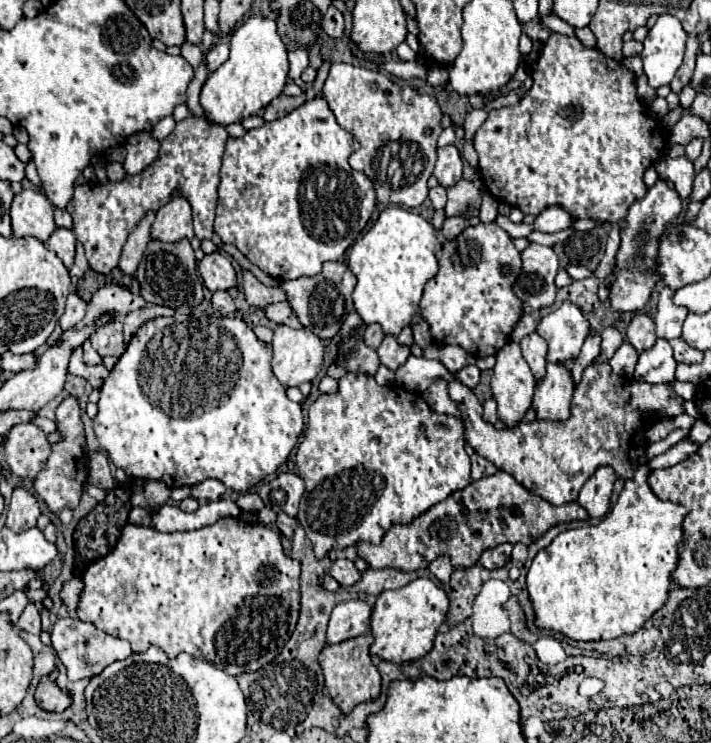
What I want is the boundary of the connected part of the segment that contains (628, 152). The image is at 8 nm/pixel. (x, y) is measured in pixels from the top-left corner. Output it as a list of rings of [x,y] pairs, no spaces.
[[[552,33],[548,37],[548,41],[544,43],[538,59],[532,63],[530,73],[532,73],[532,79],[534,79],[532,89],[516,105],[508,105],[504,109],[492,109],[488,113],[488,119],[484,121],[484,125],[474,135],[474,149],[478,153],[478,161],[480,161],[478,167],[480,167],[482,181],[484,181],[486,189],[496,199],[506,201],[512,207],[518,207],[524,215],[540,215],[544,209],[560,205],[564,211],[568,211],[572,215],[572,219],[594,219],[594,221],[600,221],[600,223],[618,223],[620,219],[626,217],[628,207],[636,199],[642,199],[646,195],[648,187],[644,183],[644,173],[660,157],[664,157],[666,149],[668,149],[668,145],[654,145],[656,133],[664,141],[668,139],[668,129],[664,129],[664,125],[660,121],[656,121],[650,115],[650,111],[646,109],[646,105],[638,99],[638,93],[636,93],[636,73],[630,71],[620,59],[606,57],[598,47],[586,47],[578,37],[568,37],[568,35],[560,35],[560,33]]]

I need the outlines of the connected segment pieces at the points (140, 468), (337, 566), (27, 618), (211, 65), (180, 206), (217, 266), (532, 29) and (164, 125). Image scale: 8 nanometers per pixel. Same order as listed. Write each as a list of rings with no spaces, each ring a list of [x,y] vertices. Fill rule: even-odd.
[[[176,313],[172,317],[156,317],[156,319],[150,319],[150,321],[146,321],[136,331],[136,335],[128,343],[124,355],[118,359],[118,363],[110,371],[110,377],[100,387],[98,415],[94,417],[96,437],[98,437],[100,445],[102,445],[102,449],[108,451],[108,455],[116,463],[116,467],[126,469],[128,475],[132,475],[132,477],[140,477],[140,479],[146,479],[146,481],[150,481],[150,479],[164,481],[170,489],[184,487],[184,485],[192,487],[192,485],[202,483],[206,479],[218,479],[228,489],[238,491],[238,493],[246,493],[258,481],[262,481],[266,475],[274,473],[288,459],[290,451],[296,447],[298,437],[300,437],[300,433],[304,429],[302,407],[286,397],[286,389],[274,377],[272,367],[270,367],[270,361],[272,361],[272,347],[268,343],[258,341],[258,337],[254,335],[254,331],[240,317],[208,317],[208,315],[192,317],[192,315]]]
[[[336,559],[328,573],[342,585],[342,587],[348,587],[348,585],[354,585],[358,579],[360,579],[360,571],[354,567],[352,561],[348,559]]]
[[[34,603],[26,605],[26,609],[22,611],[20,619],[16,621],[16,627],[22,629],[22,631],[34,633],[34,635],[40,633],[40,613],[38,613],[38,607]]]
[[[220,41],[212,51],[208,51],[206,55],[206,61],[208,61],[208,71],[216,71],[230,55],[230,47],[228,47],[228,41]]]
[[[174,193],[170,201],[156,211],[156,219],[152,225],[152,239],[160,241],[180,241],[194,239],[192,229],[192,209],[182,193]]]
[[[220,251],[204,255],[204,259],[198,263],[198,271],[210,291],[236,287],[236,271],[230,259]]]
[[[526,21],[522,23],[522,29],[532,41],[544,41],[550,35],[550,31],[540,21]]]
[[[164,117],[162,121],[158,121],[158,125],[150,131],[158,141],[162,141],[162,139],[166,139],[170,133],[172,133],[172,129],[174,129],[174,119],[172,117]]]

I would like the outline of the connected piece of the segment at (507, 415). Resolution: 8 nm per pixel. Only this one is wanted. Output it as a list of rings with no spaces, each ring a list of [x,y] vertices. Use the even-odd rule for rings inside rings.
[[[509,340],[496,355],[496,367],[492,369],[492,381],[490,381],[490,387],[492,387],[492,393],[494,393],[494,399],[498,403],[498,417],[506,423],[506,427],[516,427],[526,409],[532,405],[532,395],[534,395],[534,375],[528,367],[528,363],[524,361],[522,357],[521,348],[518,343]]]

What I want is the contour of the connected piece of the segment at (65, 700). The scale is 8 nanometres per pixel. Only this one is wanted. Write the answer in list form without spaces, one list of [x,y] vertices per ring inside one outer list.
[[[42,677],[38,689],[36,689],[36,703],[46,709],[46,711],[64,711],[70,707],[72,697],[68,693],[64,693],[56,681],[52,681],[50,677]]]

